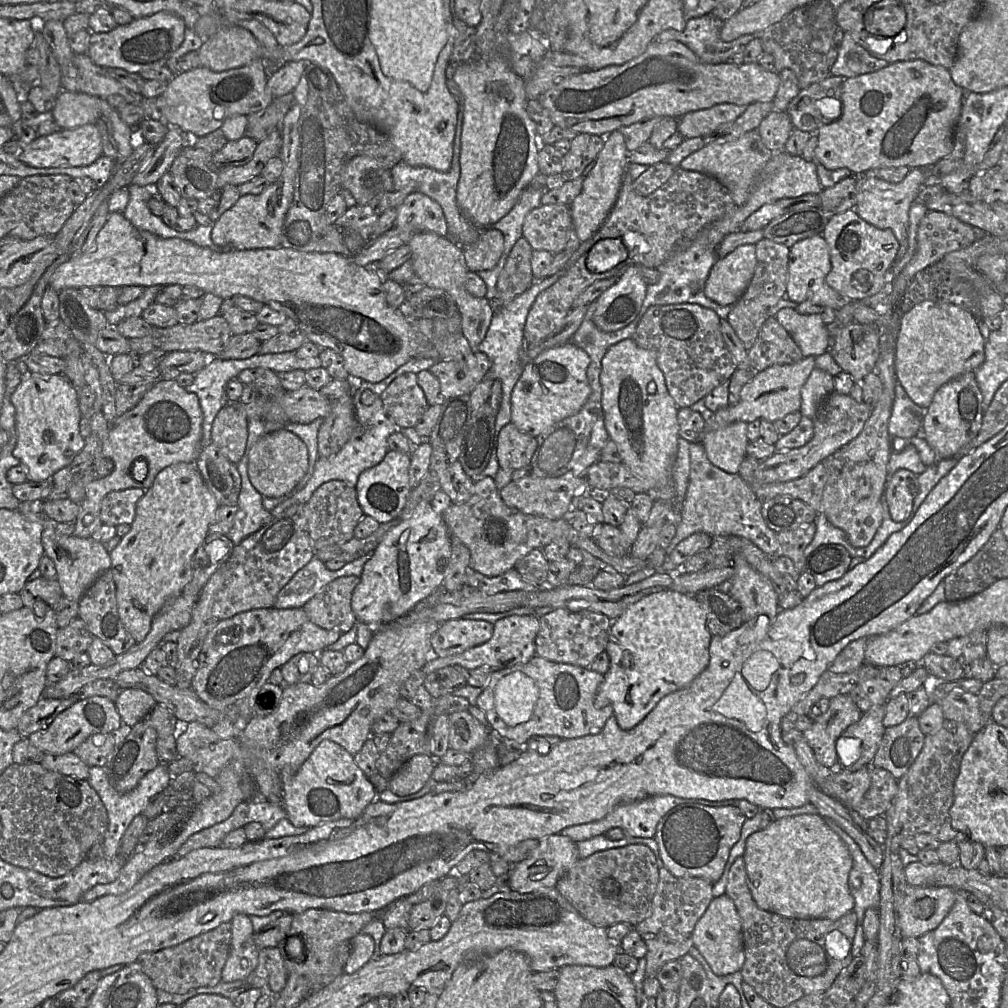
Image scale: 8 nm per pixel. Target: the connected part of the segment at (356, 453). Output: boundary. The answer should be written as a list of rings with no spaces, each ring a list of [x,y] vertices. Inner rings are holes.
[[[412,358],[410,361],[399,367],[395,372],[390,374],[387,378],[379,383],[372,383],[358,378],[352,379],[352,396],[355,407],[356,418],[359,422],[358,431],[355,431],[351,439],[342,447],[342,449],[335,455],[330,457],[318,457],[314,472],[311,478],[308,480],[303,489],[296,493],[293,497],[283,501],[277,507],[275,507],[271,513],[273,517],[280,515],[285,510],[289,509],[293,505],[306,504],[311,498],[315,490],[322,484],[330,480],[342,480],[352,487],[356,487],[359,476],[365,470],[379,464],[389,451],[388,438],[391,434],[401,431],[409,439],[409,441],[417,447],[424,442],[430,442],[430,438],[420,436],[415,428],[399,429],[394,423],[392,418],[388,416],[385,411],[382,402],[382,393],[390,385],[390,383],[405,373],[418,374],[421,371],[428,370],[431,366],[435,365],[438,361],[433,358]],[[366,391],[372,391],[374,393],[374,402],[371,405],[364,405],[361,402],[361,396]]]

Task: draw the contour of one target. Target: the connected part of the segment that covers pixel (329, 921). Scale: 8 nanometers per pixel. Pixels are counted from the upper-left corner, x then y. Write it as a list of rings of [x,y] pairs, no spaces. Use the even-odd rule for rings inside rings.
[[[311,908],[302,913],[294,914],[291,926],[279,947],[282,951],[285,968],[288,974],[298,974],[309,982],[309,992],[319,990],[334,981],[344,972],[344,966],[336,956],[338,946],[349,942],[362,928],[381,913],[361,912],[346,913],[330,909]],[[291,936],[302,938],[306,948],[306,958],[303,962],[296,962],[285,952],[286,941]]]

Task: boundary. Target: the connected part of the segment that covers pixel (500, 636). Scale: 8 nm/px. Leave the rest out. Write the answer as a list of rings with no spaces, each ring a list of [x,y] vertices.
[[[517,615],[500,619],[494,624],[493,635],[489,641],[457,655],[438,657],[433,654],[427,660],[422,670],[426,675],[435,670],[453,665],[460,665],[469,670],[481,666],[489,666],[494,670],[502,670],[525,663],[536,655],[535,639],[539,626],[539,618],[535,615]]]

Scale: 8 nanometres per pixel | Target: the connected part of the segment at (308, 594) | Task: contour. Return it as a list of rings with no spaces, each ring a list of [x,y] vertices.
[[[374,550],[347,563],[337,571],[329,570],[325,563],[314,555],[312,560],[300,569],[280,590],[273,608],[302,608],[306,602],[337,578],[351,575],[361,577],[364,565],[373,555]]]

